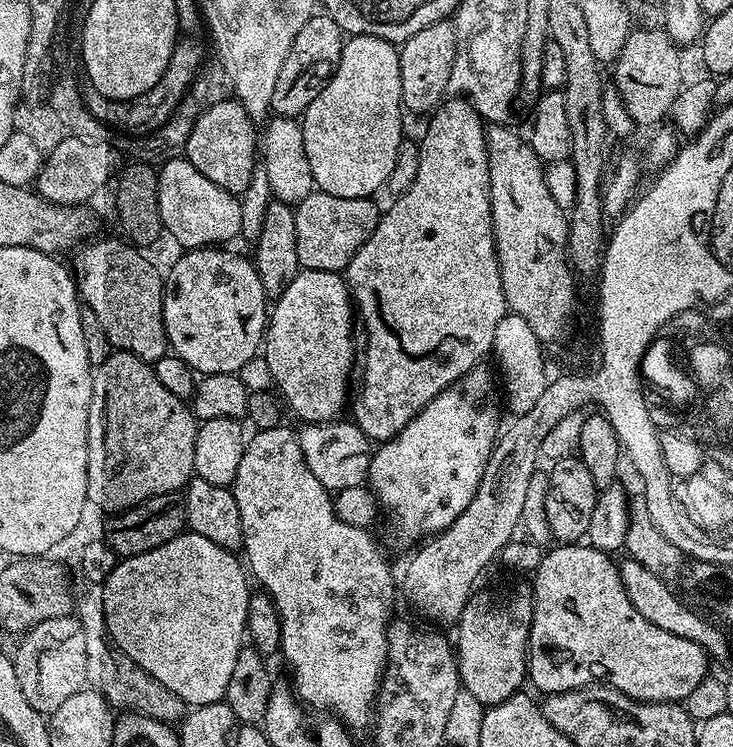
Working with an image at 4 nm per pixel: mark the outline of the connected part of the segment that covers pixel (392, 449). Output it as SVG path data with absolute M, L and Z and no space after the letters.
M477 366L471 368L461 380L456 380L446 390L442 390L442 394L438 394L438 398L434 398L426 405L411 422L406 425L394 438L383 441L371 453L371 460L369 462L369 470L366 479L367 487L370 489L373 496L376 497L377 505L384 507L392 514L392 524L404 536L422 536L421 538L431 537L433 534L439 534L444 529L451 526L470 502L473 501L478 492L479 483L482 482L483 471L486 469L487 460L491 456L492 448L495 446L498 437L498 429L496 427L500 424L500 408L502 412L502 404L496 401L496 392L498 396L498 384L492 381L492 372L485 366Z

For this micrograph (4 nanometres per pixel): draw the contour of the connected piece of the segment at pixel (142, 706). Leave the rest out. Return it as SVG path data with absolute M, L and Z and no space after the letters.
M88 590L84 597L77 599L74 604L74 612L80 625L84 627L86 634L86 678L87 687L93 688L98 694L106 697L113 709L124 712L137 712L143 716L149 716L169 726L175 725L184 719L186 705L174 690L166 690L162 682L158 682L146 670L142 670L127 654L120 651L112 643L108 634L108 624L104 620L104 602L101 593L96 590Z

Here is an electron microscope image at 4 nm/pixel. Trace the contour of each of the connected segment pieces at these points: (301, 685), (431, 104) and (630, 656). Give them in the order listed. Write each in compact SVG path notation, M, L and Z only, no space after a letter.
M281 426L279 428L261 428L255 434L257 436L253 440L251 437L245 443L242 462L238 462L238 474L233 478L230 487L238 502L238 514L242 514L243 559L246 561L255 583L257 580L260 583L257 585L267 592L268 597L276 603L276 609L280 615L282 638L280 639L279 655L284 656L285 662L292 667L291 687L309 709L325 708L328 711L325 713L331 714L335 719L341 721L345 728L355 730L355 728L364 728L367 724L369 727L374 720L374 705L378 699L380 681L383 680L384 670L388 667L388 626L394 616L392 599L396 594L398 596L397 577L396 580L392 577L392 568L388 565L387 558L380 553L375 538L370 534L371 531L368 528L359 528L348 524L342 518L338 518L333 493L325 489L310 472L306 458L303 457L302 450L299 448L297 433L293 429L288 429L287 426Z
M451 19L439 20L426 30L418 30L408 40L399 45L400 77L402 78L402 98L400 103L405 113L416 116L431 114L440 107L449 95L448 83L454 67L455 26Z
M564 542L552 547L543 553L541 564L534 571L536 588L532 598L526 676L538 691L551 694L606 684L609 688L617 688L631 700L674 704L682 702L697 688L698 682L709 676L710 657L698 642L678 638L678 634L670 630L661 630L634 610L634 602L630 602L626 586L622 586L617 561L609 553L587 542Z

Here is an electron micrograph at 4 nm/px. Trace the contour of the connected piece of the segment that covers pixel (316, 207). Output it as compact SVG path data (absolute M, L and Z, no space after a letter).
M314 190L300 204L295 205L294 227L297 231L298 262L301 269L322 270L323 272L343 273L349 262L366 246L370 234L378 226L382 208L376 205L375 199L334 198L334 194L326 194Z

